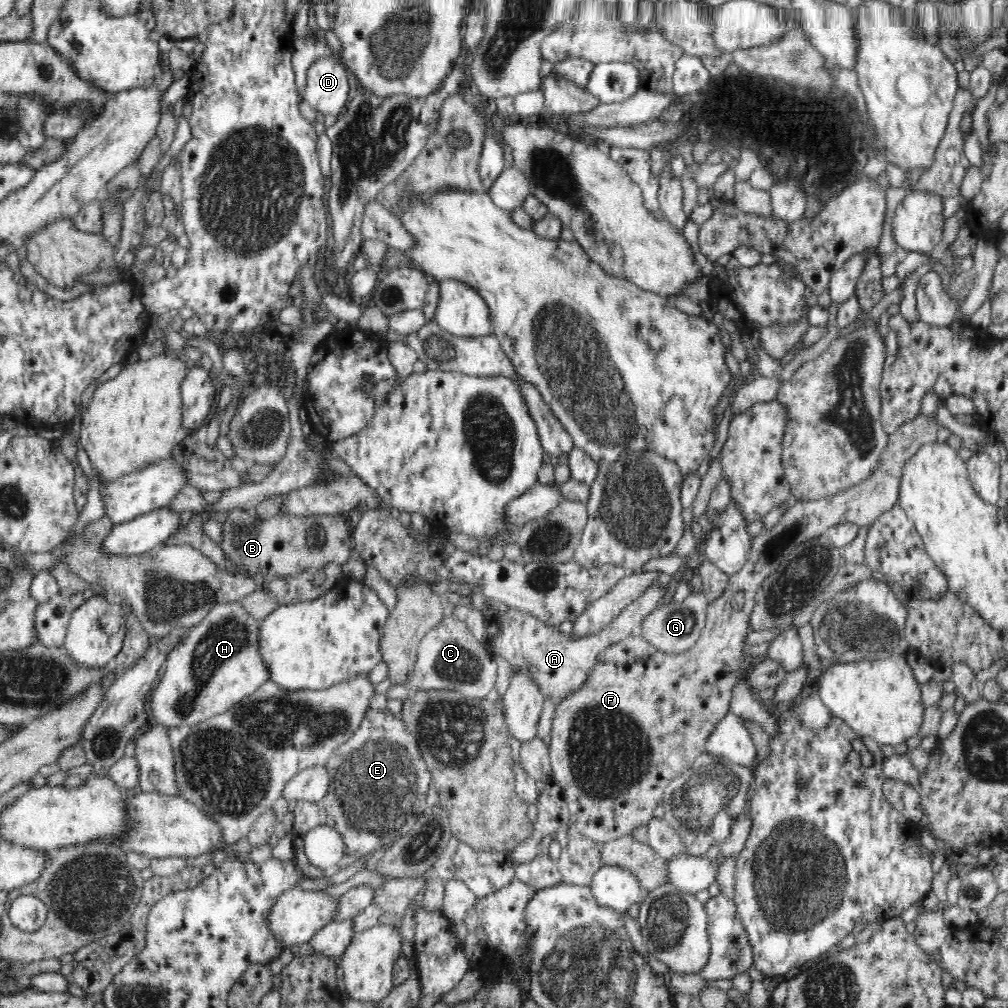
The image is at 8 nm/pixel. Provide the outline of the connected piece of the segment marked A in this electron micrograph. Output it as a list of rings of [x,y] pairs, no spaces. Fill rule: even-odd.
[[[651,585],[640,595],[640,598],[628,604],[618,616],[615,616],[601,632],[585,637],[562,633],[556,625],[544,624],[530,613],[508,609],[502,617],[498,616],[500,630],[489,639],[490,655],[507,660],[513,672],[524,668],[529,670],[533,683],[542,694],[545,697],[549,696],[557,704],[585,684],[598,656],[620,640],[638,632],[644,616],[661,604],[666,589],[668,587],[662,589]]]

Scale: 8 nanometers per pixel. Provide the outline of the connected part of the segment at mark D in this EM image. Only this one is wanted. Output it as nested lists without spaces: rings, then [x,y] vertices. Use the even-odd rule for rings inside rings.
[[[336,54],[315,60],[307,70],[305,94],[312,108],[326,114],[340,115],[353,91],[349,72]]]

